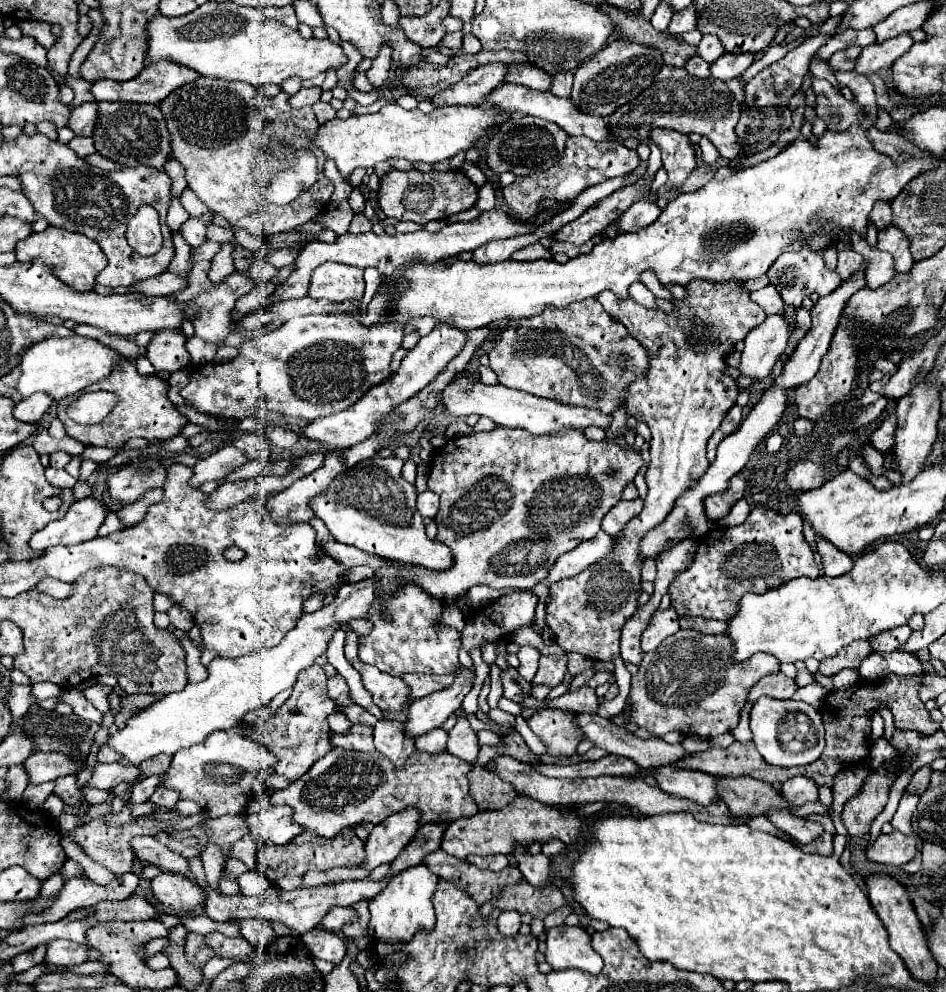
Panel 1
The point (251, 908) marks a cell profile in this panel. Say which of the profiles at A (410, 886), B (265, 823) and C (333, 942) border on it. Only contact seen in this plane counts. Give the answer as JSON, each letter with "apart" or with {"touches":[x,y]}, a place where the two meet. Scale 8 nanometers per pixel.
{"A":{"touches":[380,890]},"B":"apart","C":{"touches":[311,929]}}

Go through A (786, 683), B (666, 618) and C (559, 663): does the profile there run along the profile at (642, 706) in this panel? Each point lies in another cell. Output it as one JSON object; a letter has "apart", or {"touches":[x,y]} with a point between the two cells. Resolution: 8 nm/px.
{"A":{"touches":[759,680]},"B":{"touches":[663,640]},"C":"apart"}

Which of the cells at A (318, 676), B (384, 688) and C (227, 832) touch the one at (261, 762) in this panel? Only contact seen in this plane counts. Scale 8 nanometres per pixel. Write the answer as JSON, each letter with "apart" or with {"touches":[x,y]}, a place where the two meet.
{"A":{"touches":[263,746]},"B":"apart","C":{"touches":[226,814]}}

